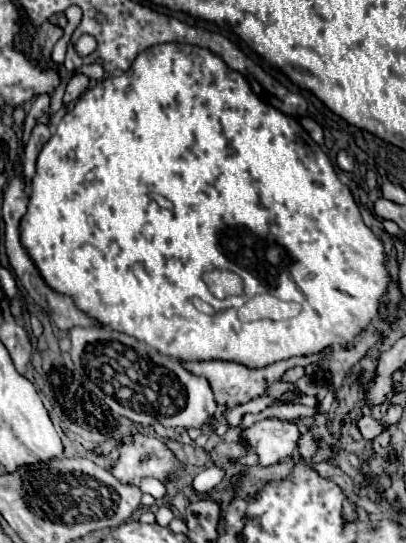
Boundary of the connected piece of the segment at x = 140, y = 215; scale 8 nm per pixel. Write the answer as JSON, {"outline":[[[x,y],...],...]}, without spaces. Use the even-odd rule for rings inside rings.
{"outline":[[[180,43],[156,45],[142,51],[126,73],[98,81],[96,87],[88,89],[78,99],[76,107],[62,117],[56,133],[38,155],[38,167],[32,179],[30,207],[20,221],[20,241],[50,289],[72,297],[74,305],[96,319],[100,325],[136,337],[138,341],[148,343],[152,349],[180,361],[222,359],[236,361],[246,367],[266,367],[274,361],[294,355],[318,353],[332,343],[350,347],[354,337],[360,335],[372,321],[380,305],[378,299],[380,295],[384,295],[384,289],[388,285],[382,243],[364,225],[350,189],[338,181],[330,159],[312,141],[312,137],[294,119],[262,103],[252,93],[248,81],[238,71],[232,71],[226,63],[222,63],[218,55],[202,47]],[[214,267],[224,267],[238,273],[244,279],[246,293],[242,297],[228,297],[224,301],[212,297],[206,283],[202,281],[202,273]],[[268,291],[272,291],[272,295],[276,295],[278,299],[300,303],[300,315],[286,321],[246,321],[242,313],[246,305],[244,303],[250,301],[250,297]]]}

